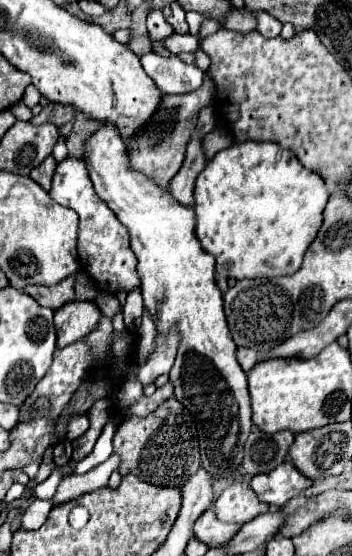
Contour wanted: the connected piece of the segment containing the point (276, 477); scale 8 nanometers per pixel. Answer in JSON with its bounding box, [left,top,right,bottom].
[249,462,311,506]

